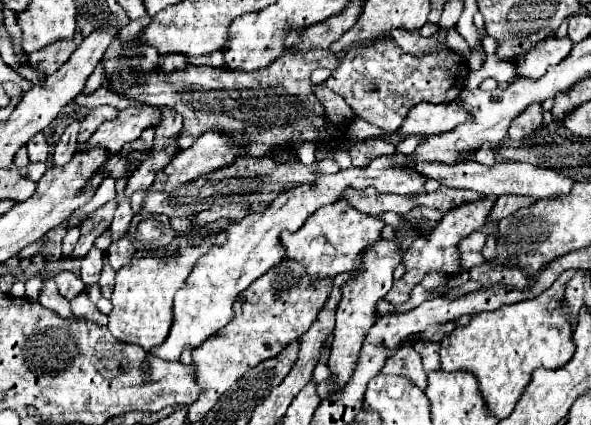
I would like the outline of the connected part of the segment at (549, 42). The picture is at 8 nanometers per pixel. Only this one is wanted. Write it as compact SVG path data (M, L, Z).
M551 36L537 42L533 50L525 52L525 56L517 56L517 60L513 62L517 68L517 76L531 80L541 78L551 64L559 64L561 60L565 60L571 48L573 44L567 36L565 38Z

